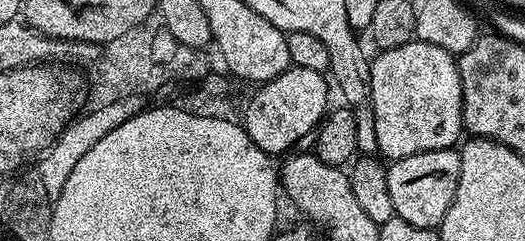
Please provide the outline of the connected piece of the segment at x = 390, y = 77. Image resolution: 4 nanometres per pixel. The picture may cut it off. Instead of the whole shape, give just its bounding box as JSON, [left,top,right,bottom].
[371,39,464,162]

